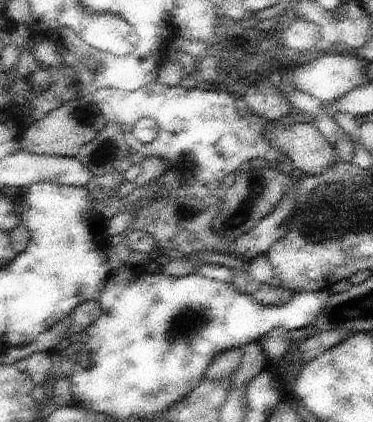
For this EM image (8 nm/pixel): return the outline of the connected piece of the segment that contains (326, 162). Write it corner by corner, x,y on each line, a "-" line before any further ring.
314,122
293,123
292,125
275,125
269,131
271,142
294,163
294,167
309,175
322,175
340,160
336,148
328,143
319,127

